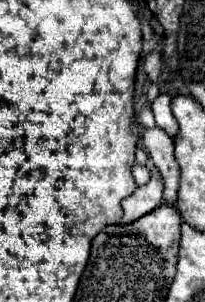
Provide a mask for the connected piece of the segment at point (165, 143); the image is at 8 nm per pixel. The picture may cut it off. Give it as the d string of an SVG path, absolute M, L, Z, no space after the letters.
M146 128L142 134L142 144L148 150L152 162L160 170L164 178L164 202L168 204L176 202L178 192L178 180L180 180L180 168L174 158L174 142L162 128Z

